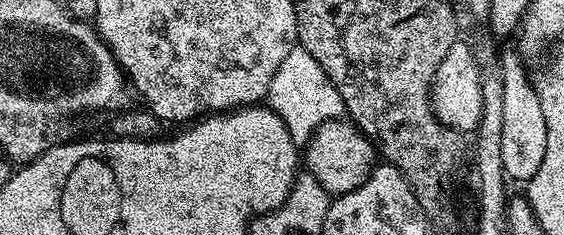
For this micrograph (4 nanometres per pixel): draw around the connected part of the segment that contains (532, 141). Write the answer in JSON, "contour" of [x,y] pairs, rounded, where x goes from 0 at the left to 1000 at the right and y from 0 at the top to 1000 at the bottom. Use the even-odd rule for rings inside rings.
{"contour":[[[890,196],[883,221],[894,413],[890,421],[890,600],[892,723],[906,766],[934,779],[954,732],[968,655],[968,502],[963,489],[957,413],[952,409],[943,332],[936,323],[922,221],[908,196]]]}

